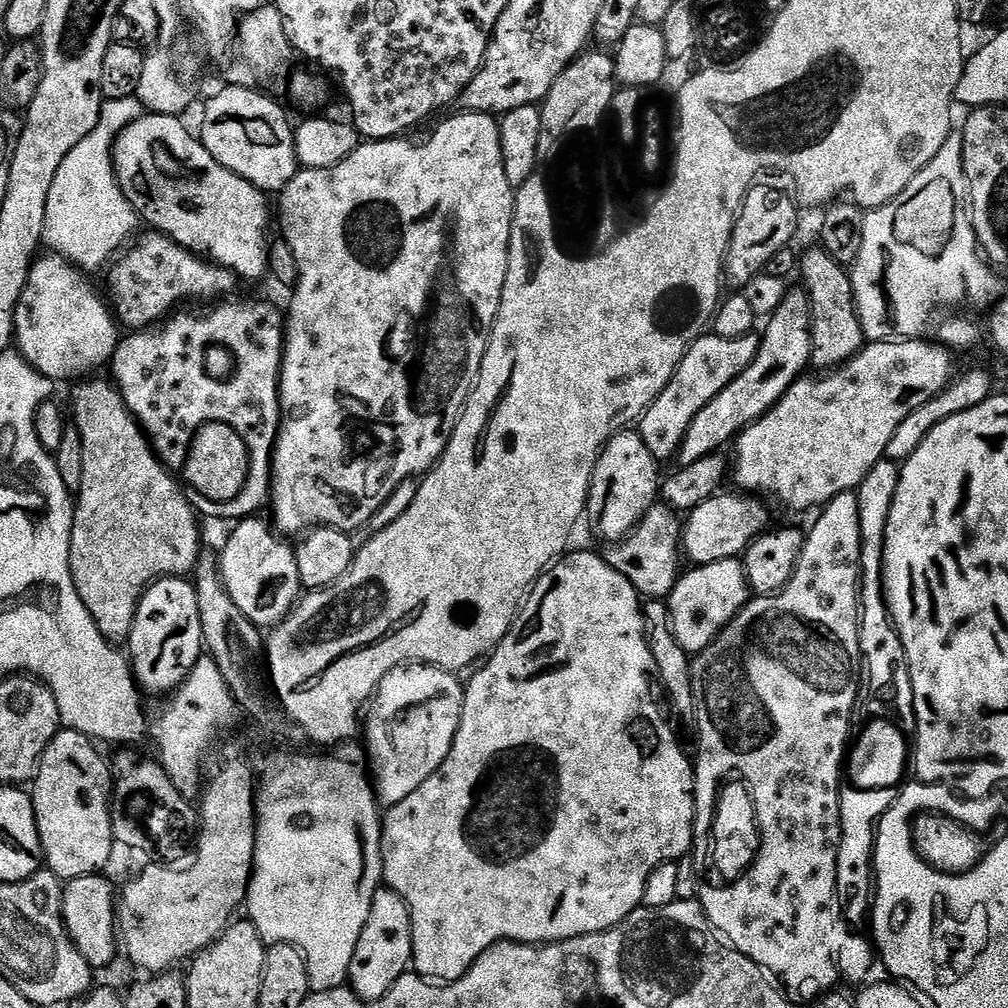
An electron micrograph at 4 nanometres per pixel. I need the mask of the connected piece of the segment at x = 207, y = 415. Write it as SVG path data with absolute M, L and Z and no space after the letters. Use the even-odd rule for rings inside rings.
M252 300L249 304L224 304L228 302L216 302L208 308L205 312L184 312L185 310L177 311L175 314L169 315L163 322L157 323L155 326L149 326L143 330L132 330L127 333L128 337L121 339L116 345L114 354L110 361L110 373L111 379L114 381L117 390L122 394L122 398L126 402L126 406L132 412L132 417L140 423L141 428L144 430L145 436L148 438L149 444L152 445L152 449L156 451L160 461L163 462L166 468L172 472L178 472L183 469L186 463L186 452L188 452L188 446L192 440L198 442L198 436L202 430L206 428L212 428L212 426L218 426L218 428L226 428L234 434L235 442L242 442L244 447L244 454L248 456L249 472L247 474L247 482L243 491L238 497L234 498L228 503L214 503L208 499L204 499L200 494L192 492L187 495L188 501L197 513L201 517L216 518L218 520L232 520L231 522L239 522L245 518L255 515L256 510L264 507L269 503L271 497L271 474L272 474L272 452L276 445L277 434L280 430L280 367L284 361L284 325L286 323L285 317L272 304L259 304L258 301ZM208 342L228 342L232 346L232 350L236 352L238 356L238 374L236 378L230 382L230 386L216 386L216 382L208 382L208 380L202 380L202 348L208 344ZM254 384L260 386L266 386L263 392L253 392Z

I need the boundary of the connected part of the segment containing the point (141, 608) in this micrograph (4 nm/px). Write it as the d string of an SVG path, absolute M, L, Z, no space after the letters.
M168 576L151 584L140 599L134 614L134 626L126 641L126 655L132 665L136 683L145 693L153 692L156 696L163 692L175 693L202 659L204 651L195 583Z

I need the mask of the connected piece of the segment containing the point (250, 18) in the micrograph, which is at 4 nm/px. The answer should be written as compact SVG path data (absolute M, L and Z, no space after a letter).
M272 2L256 12L248 13L239 21L234 44L237 49L240 47L240 58L224 70L223 83L227 87L268 90L271 84L276 84L283 78L288 63L291 62L292 56L294 57L294 49L290 38L286 38L282 18Z

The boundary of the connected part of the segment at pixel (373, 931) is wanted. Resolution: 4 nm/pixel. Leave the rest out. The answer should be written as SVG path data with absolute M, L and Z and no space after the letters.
M382 886L370 902L370 918L362 926L362 938L354 946L354 958L350 962L348 984L359 1000L377 1000L382 998L398 982L398 978L409 971L412 963L412 923L408 907L396 892Z

